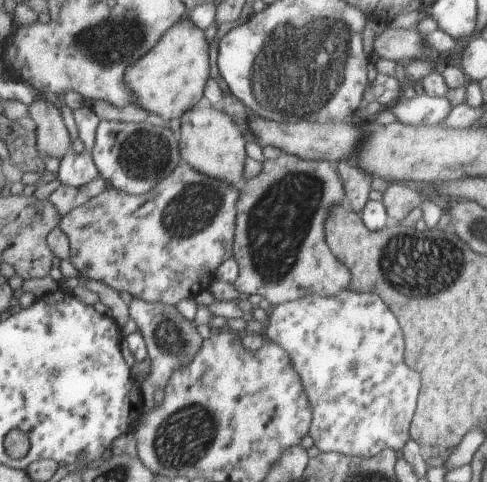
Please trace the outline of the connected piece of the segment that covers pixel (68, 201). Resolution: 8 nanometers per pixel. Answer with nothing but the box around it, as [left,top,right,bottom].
[48,177,107,217]

